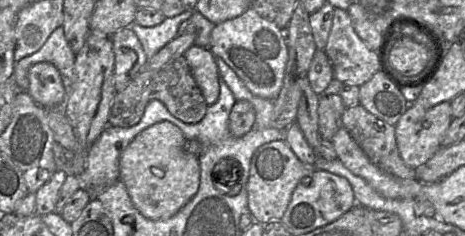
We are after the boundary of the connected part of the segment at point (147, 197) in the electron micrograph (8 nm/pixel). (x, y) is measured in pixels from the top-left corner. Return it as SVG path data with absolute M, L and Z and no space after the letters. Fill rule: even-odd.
M160 121L141 131L119 158L121 180L135 208L150 220L166 220L182 209L200 185L198 157L185 149L183 132L169 121Z

